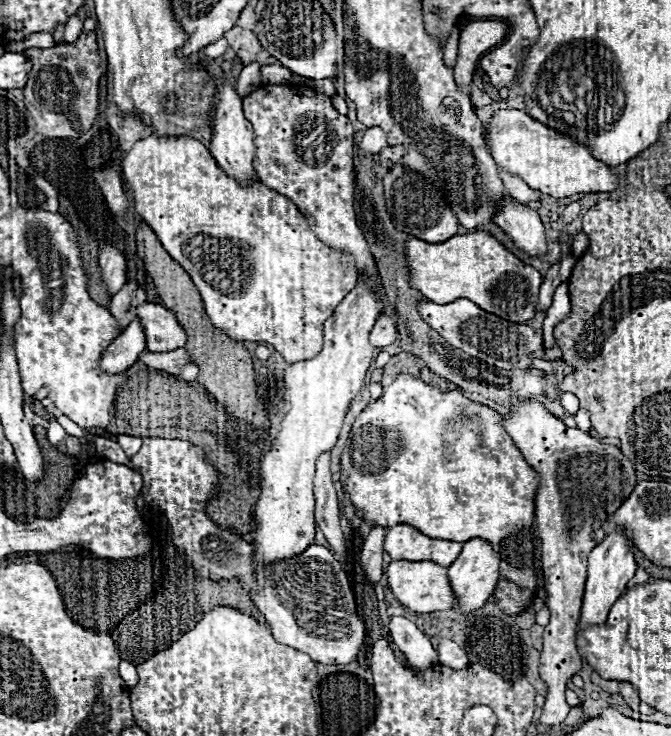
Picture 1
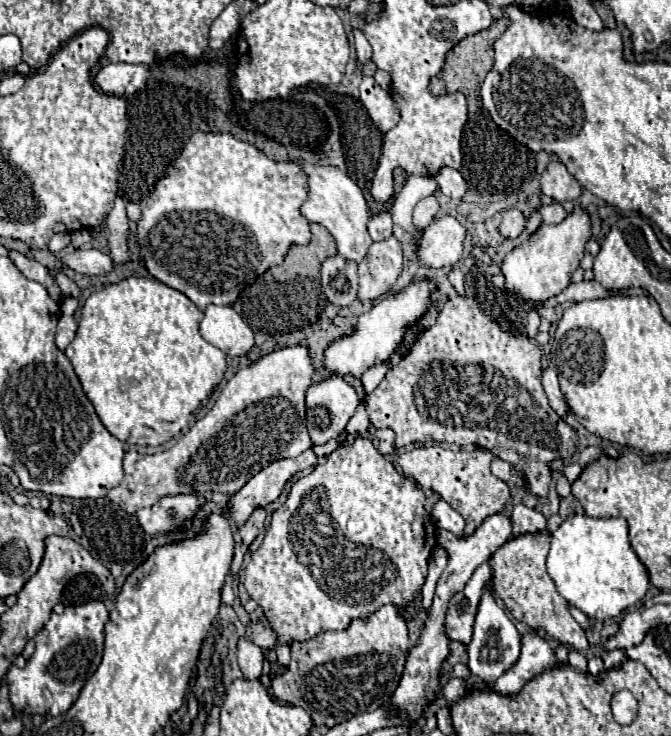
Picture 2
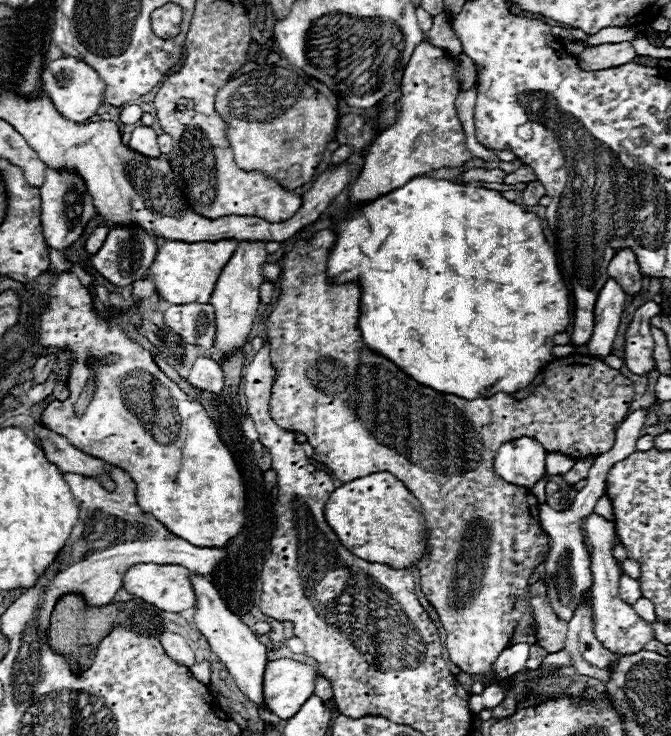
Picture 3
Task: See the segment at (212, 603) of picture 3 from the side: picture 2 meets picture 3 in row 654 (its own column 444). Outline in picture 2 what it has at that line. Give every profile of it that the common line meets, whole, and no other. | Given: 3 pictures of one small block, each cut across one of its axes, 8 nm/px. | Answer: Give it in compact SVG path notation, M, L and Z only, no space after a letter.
M452 216L434 220L418 244L418 258L428 268L452 268L462 256L466 228Z

